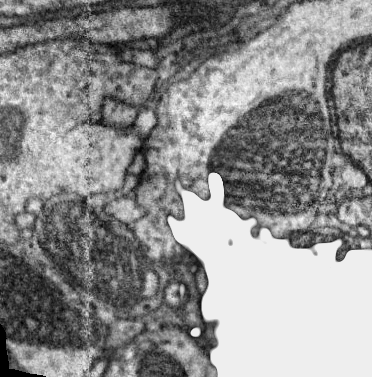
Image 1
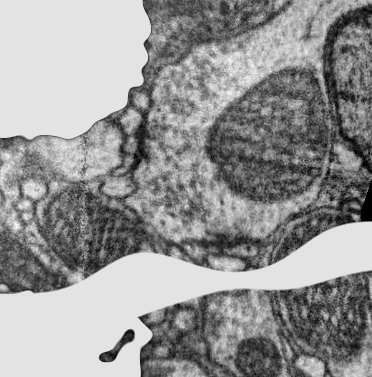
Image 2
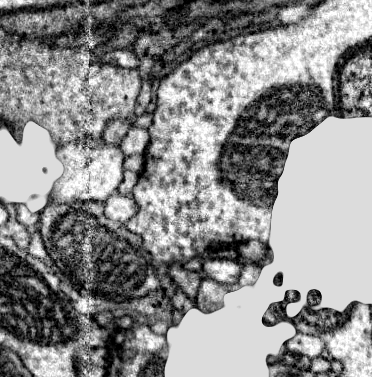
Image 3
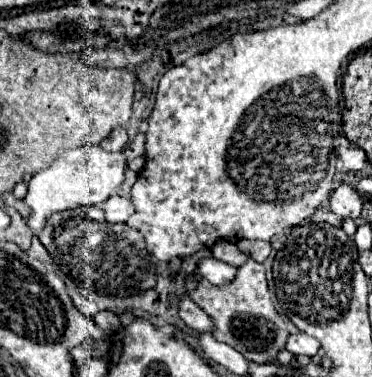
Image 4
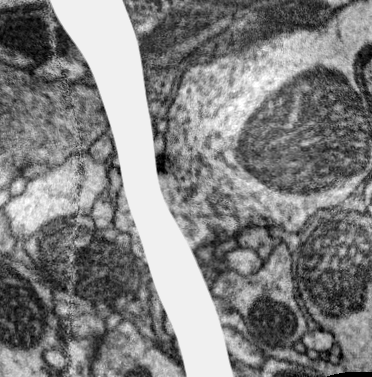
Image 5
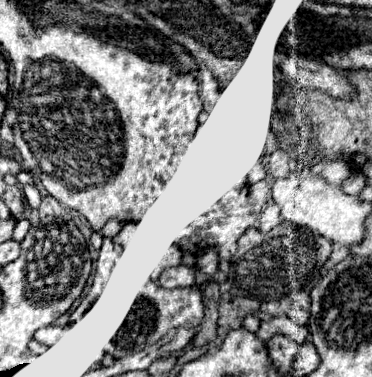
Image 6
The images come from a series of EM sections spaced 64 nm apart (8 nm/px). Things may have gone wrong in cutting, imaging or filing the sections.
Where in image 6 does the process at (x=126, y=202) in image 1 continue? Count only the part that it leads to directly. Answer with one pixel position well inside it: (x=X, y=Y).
(x=269, y=218)

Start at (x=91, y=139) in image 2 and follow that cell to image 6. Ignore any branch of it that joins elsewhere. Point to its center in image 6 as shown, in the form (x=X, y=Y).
(x=304, y=198)

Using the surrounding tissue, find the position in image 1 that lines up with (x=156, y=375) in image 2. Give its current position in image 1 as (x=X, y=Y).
(x=151, y=348)

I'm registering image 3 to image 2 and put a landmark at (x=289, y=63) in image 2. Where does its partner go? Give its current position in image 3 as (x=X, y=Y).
(x=292, y=80)

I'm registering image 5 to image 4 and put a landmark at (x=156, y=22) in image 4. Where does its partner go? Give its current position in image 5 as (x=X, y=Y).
(x=182, y=15)

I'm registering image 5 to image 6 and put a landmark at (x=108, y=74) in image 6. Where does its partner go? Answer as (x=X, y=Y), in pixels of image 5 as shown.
(x=271, y=76)

